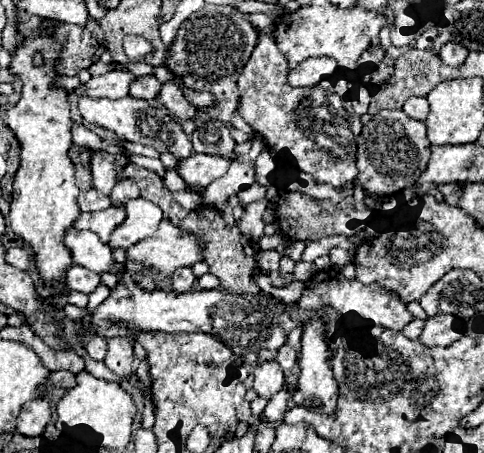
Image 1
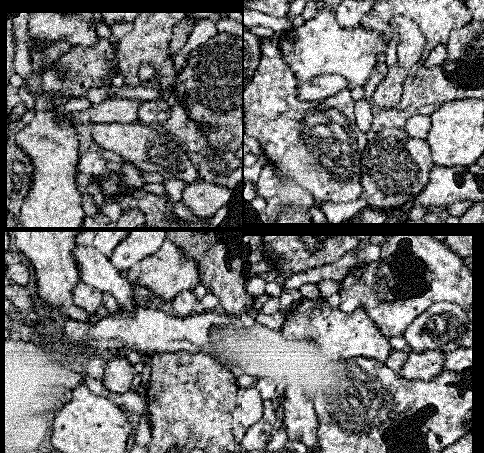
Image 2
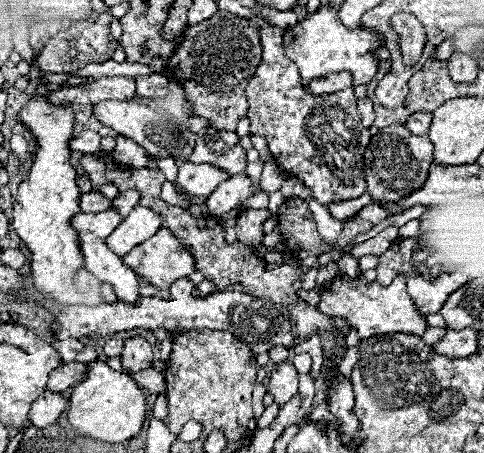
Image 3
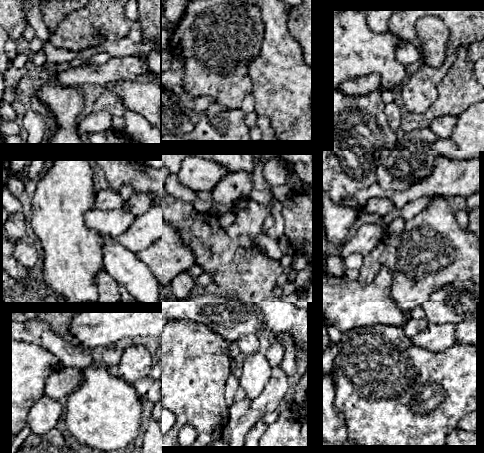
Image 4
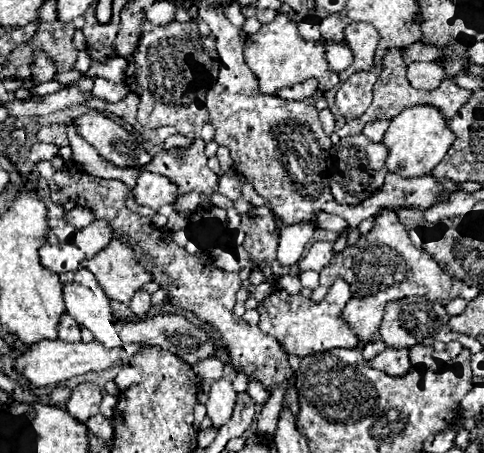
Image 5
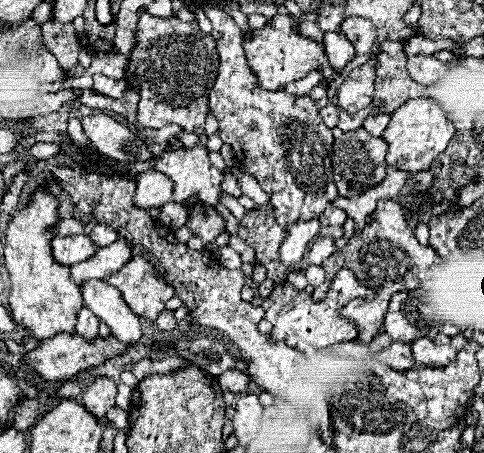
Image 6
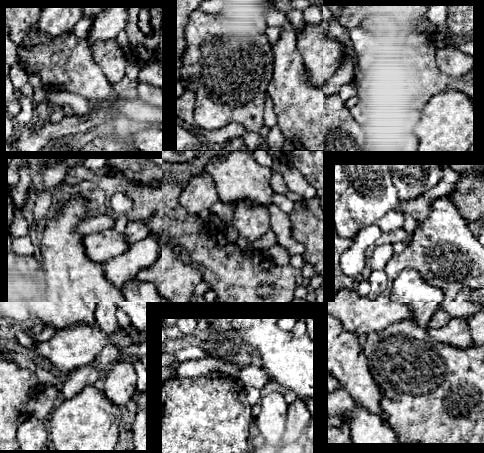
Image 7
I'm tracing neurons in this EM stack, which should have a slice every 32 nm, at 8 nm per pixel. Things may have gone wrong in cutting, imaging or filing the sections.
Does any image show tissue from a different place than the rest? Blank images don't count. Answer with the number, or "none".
none

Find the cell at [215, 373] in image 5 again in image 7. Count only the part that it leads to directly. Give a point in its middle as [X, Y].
[251, 376]

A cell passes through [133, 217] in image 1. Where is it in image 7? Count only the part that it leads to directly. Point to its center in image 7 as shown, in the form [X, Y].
[119, 270]

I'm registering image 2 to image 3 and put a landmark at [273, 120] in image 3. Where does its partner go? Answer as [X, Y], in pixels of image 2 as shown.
[269, 124]

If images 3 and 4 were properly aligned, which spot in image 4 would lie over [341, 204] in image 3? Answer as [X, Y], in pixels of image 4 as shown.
[349, 195]

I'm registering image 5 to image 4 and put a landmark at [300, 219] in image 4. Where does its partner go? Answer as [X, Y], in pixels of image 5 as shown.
[259, 233]

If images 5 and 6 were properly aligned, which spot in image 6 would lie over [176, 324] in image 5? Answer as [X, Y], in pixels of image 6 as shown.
[203, 339]

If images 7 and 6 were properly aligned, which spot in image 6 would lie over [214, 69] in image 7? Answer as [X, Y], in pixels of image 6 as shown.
[158, 69]

